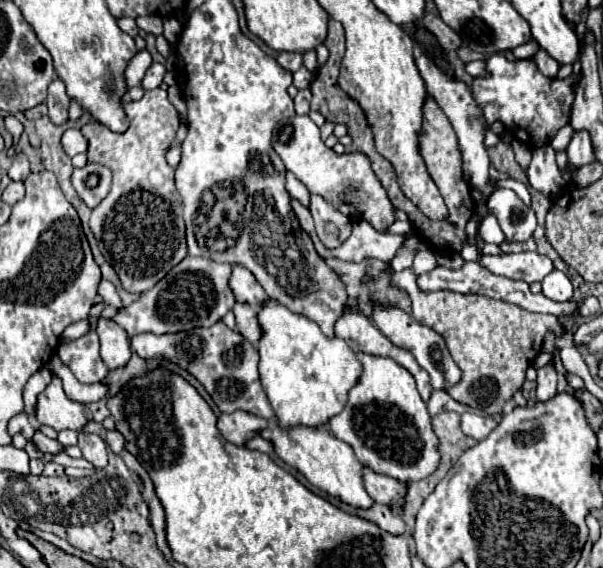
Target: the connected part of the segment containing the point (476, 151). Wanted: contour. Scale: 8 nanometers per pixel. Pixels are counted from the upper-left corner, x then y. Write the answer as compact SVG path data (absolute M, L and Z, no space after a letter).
M421 55L415 59L417 69L425 81L427 93L437 101L437 105L443 109L443 113L447 115L447 119L451 121L455 135L457 135L457 143L459 143L459 151L463 157L463 177L469 185L483 189L485 193L491 193L491 185L489 185L489 155L487 155L487 147L483 143L485 133L487 133L487 119L483 117L483 109L479 107L479 103L473 97L473 89L465 83L465 81L457 81L455 77L443 73L429 57Z

